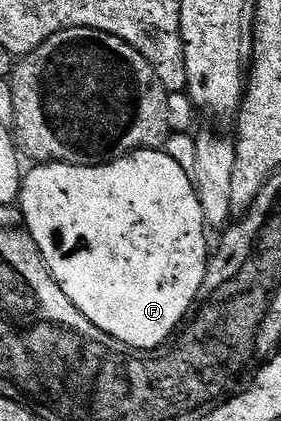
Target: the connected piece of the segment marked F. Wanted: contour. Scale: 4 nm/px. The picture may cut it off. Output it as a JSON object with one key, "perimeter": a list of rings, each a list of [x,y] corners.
{"perimeter":[[[136,149],[134,153],[125,155],[121,159],[111,161],[107,165],[66,165],[65,163],[39,163],[35,169],[26,170],[19,187],[18,208],[23,214],[23,221],[27,230],[33,235],[33,243],[41,251],[53,279],[73,299],[73,307],[93,323],[93,327],[101,327],[105,335],[117,339],[134,349],[158,349],[168,344],[173,334],[183,324],[185,318],[192,312],[193,306],[199,300],[201,283],[205,279],[209,248],[207,249],[207,233],[209,226],[203,218],[203,208],[199,202],[199,193],[195,190],[192,174],[181,171],[178,163],[173,163],[163,149]]]}

